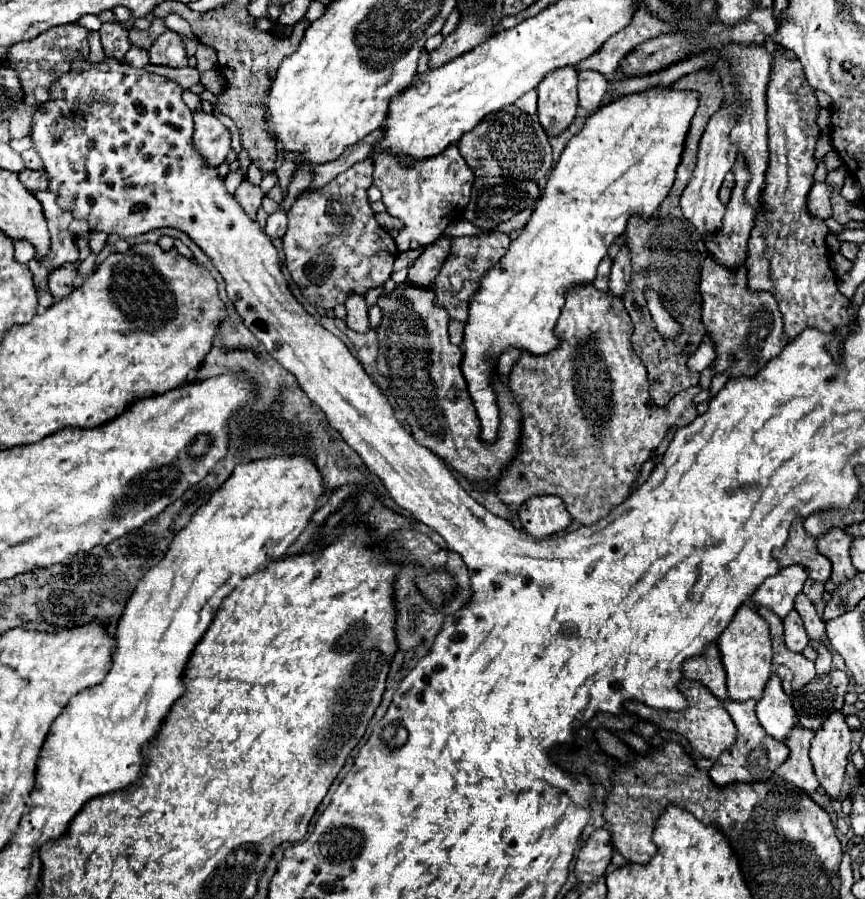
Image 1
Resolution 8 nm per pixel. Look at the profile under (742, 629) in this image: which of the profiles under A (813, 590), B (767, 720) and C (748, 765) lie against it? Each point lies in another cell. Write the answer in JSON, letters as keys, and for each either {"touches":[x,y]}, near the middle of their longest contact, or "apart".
{"A":"apart","B":{"touches":[764,687]},"C":{"touches":[741,701]}}

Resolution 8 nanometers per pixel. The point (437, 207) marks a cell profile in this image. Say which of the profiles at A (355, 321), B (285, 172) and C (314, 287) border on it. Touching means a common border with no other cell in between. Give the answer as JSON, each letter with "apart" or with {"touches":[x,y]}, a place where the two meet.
{"A":"apart","B":"apart","C":{"touches":[373,170]}}

